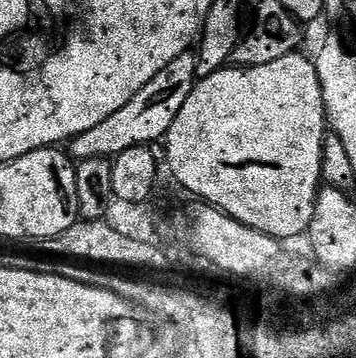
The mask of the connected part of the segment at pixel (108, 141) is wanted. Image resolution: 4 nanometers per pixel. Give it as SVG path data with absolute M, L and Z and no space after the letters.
M187 52L176 56L164 72L152 76L120 112L112 112L108 120L96 124L96 128L88 128L88 132L80 132L80 136L71 138L68 143L68 153L71 159L83 162L93 158L109 158L113 160L118 154L125 152L128 148L136 148L137 145L150 146L154 142L161 143L166 133L172 128L172 120L180 116L180 108L184 108L184 100L192 96L194 83L198 76L197 53Z

